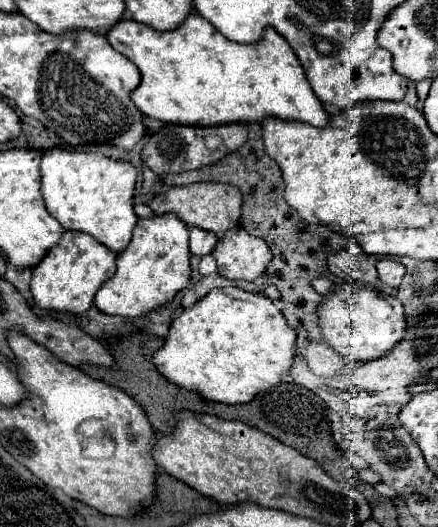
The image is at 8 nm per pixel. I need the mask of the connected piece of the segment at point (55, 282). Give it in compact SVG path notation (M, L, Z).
M65 230L61 240L33 268L31 292L37 306L73 314L85 312L93 304L95 292L101 284L115 274L115 256L117 254L113 254L107 246L101 246L101 242L89 238L89 234Z

